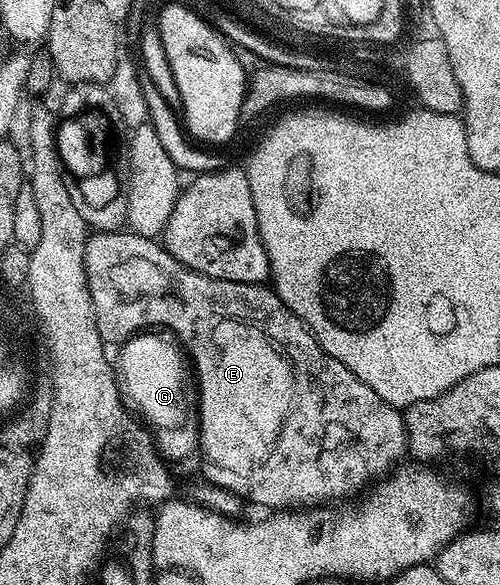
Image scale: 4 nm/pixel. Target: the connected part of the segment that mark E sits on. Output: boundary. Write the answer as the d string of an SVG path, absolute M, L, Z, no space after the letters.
M93 232L85 239L85 274L89 277L89 295L91 296L91 304L93 305L93 318L97 322L99 328L99 336L102 343L120 344L126 342L127 339L133 337L134 334L144 331L146 328L161 328L157 326L166 326L169 330L174 330L176 341L187 351L188 357L191 359L192 365L195 367L195 377L199 383L199 417L201 419L201 444L200 453L205 454L207 461L213 465L213 470L217 475L211 478L212 485L221 486L224 490L232 490L238 498L246 503L254 502L257 506L269 506L270 511L280 512L286 508L313 508L316 502L325 502L328 498L349 498L356 490L361 490L368 484L372 478L380 479L382 476L388 475L402 461L401 457L406 457L409 437L405 435L405 419L402 411L396 406L387 404L387 400L383 400L375 392L371 392L371 388L367 388L367 384L363 384L363 380L359 380L359 376L355 376L355 372L351 372L347 368L343 368L343 364L339 364L339 360L335 360L335 356L331 356L322 346L317 343L315 336L310 332L303 323L290 312L283 300L279 300L277 291L265 284L243 284L242 282L232 282L231 280L223 280L222 278L208 278L205 274L200 274L194 270L187 269L183 264L179 264L179 260L175 260L167 251L160 241L144 238L132 232Z

